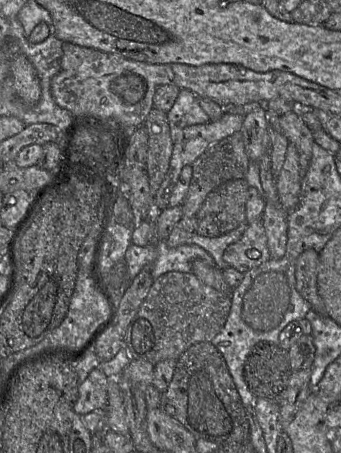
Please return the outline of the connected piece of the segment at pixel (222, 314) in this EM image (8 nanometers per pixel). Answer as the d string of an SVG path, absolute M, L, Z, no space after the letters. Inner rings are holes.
M167 272L158 277L157 279L153 280L152 286L145 300L141 304L134 318L130 321L127 328L124 330L123 346L127 348L132 359L146 360L153 365L164 360L169 359L177 360L183 354L183 352L186 351L190 346L199 342L211 343L211 341L221 332L222 328L224 327L230 313L230 307L231 307L230 297L213 289L212 287L205 285L193 273Z

